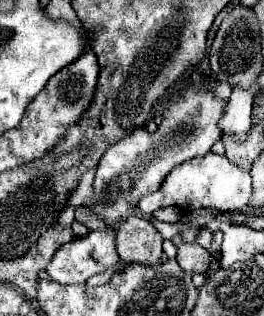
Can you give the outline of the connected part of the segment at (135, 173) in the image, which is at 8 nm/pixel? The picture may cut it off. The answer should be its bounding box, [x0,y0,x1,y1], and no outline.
[86,86,226,226]

